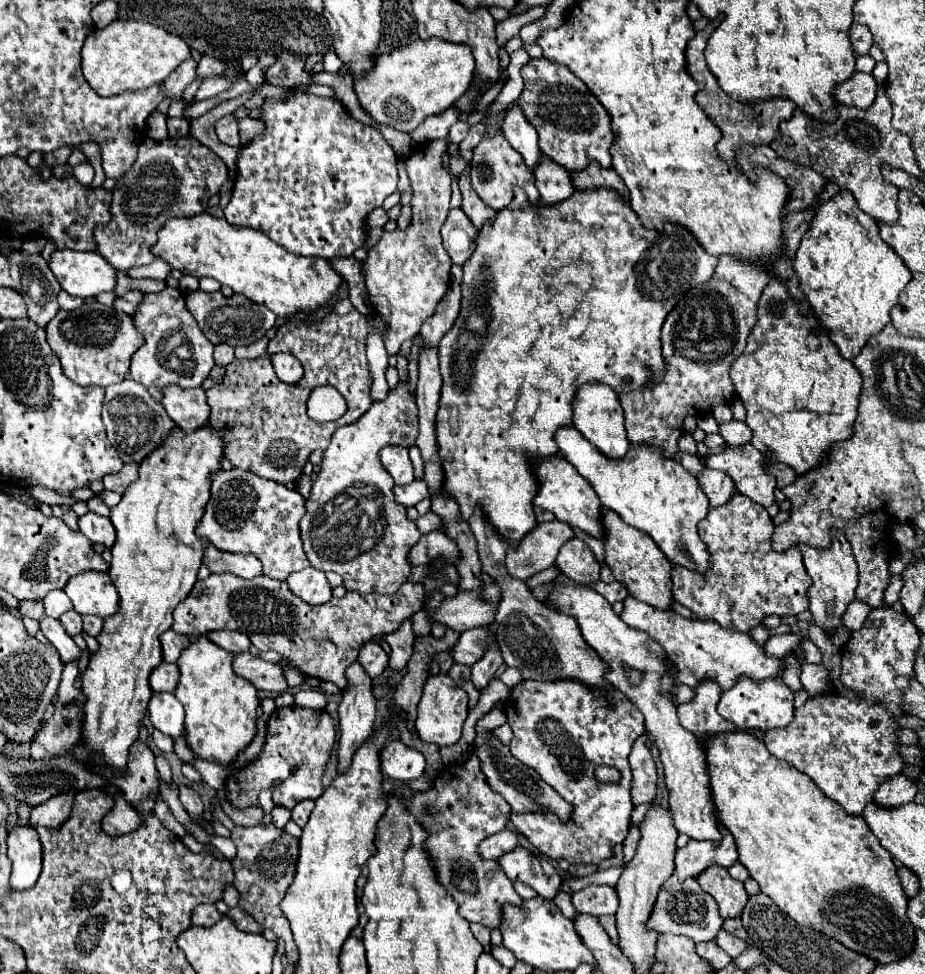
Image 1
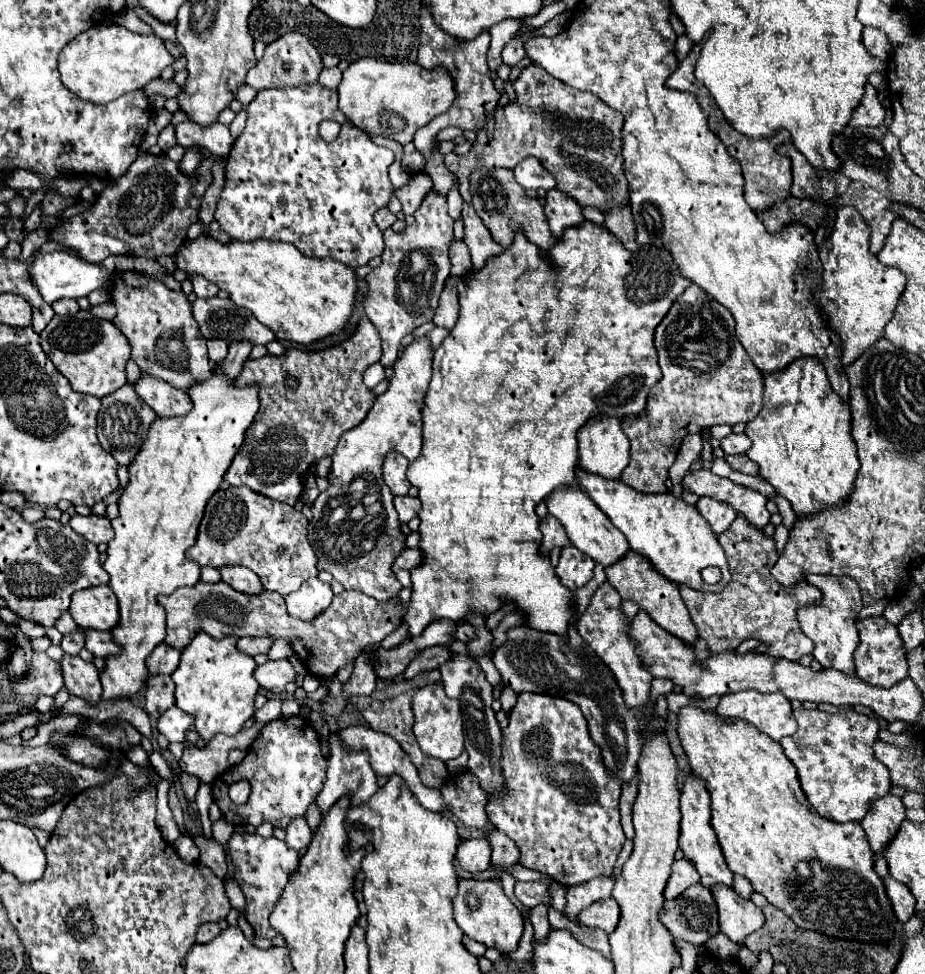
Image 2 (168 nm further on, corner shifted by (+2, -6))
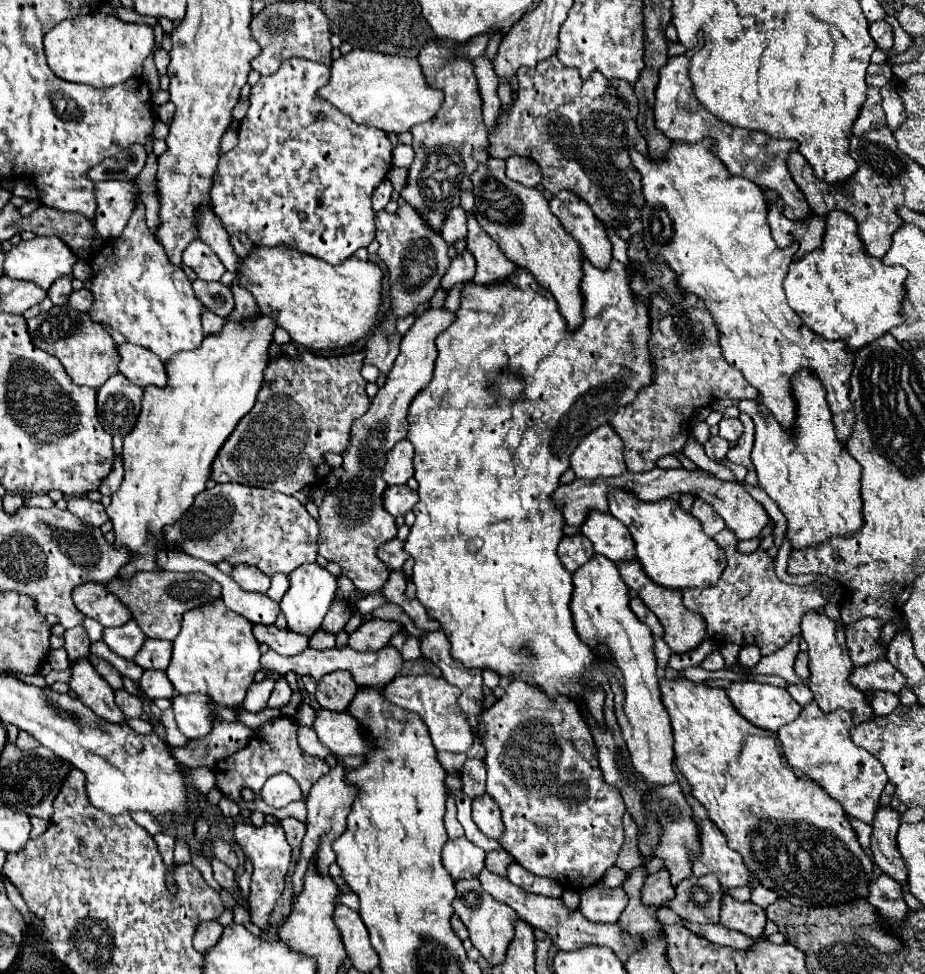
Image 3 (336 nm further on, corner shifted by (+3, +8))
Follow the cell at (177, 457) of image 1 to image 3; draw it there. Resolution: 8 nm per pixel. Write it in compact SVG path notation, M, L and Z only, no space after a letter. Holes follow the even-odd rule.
M258 314L254 318L248 318L248 320L226 320L222 330L218 334L208 334L204 338L204 342L200 344L198 350L190 350L190 352L180 352L180 354L174 354L168 362L166 362L166 374L168 374L168 386L164 388L158 388L158 386L148 386L144 388L144 394L142 394L142 410L138 414L138 420L136 420L136 426L132 428L130 434L124 436L124 450L122 450L122 456L124 456L124 480L120 484L120 488L116 492L112 492L112 502L110 506L106 508L106 514L110 516L112 524L114 524L114 532L116 532L116 546L126 546L134 556L136 560L132 560L124 570L120 570L120 578L130 578L132 574L136 574L138 570L158 570L156 566L156 552L160 548L164 548L164 542L162 542L162 526L166 524L174 524L182 514L184 510L188 510L188 506L194 502L194 496L200 494L204 488L206 488L206 482L210 480L210 466L220 450L220 446L226 442L226 438L232 434L232 430L236 428L236 424L240 422L242 416L246 416L254 402L256 402L256 396L258 396L258 390L262 386L262 378L264 378L264 368L268 366L270 362L270 356L268 356L268 348L272 344L272 334L276 330L276 314Z

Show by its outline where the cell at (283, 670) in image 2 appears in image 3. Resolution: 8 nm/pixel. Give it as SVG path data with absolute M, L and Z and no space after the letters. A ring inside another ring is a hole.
M384 646L376 652L356 652L352 648L328 648L328 650L314 650L314 648L306 648L302 654L298 656L280 656L276 654L274 650L268 650L266 654L262 654L260 658L262 662L262 668L266 668L268 672L274 672L274 674L288 674L288 672L296 672L298 676L312 676L316 682L324 676L324 674L330 674L330 672L336 672L336 670L346 670L352 674L354 682L360 684L360 686L386 686L388 682L392 682L400 670L402 670L402 654L394 648L394 646Z

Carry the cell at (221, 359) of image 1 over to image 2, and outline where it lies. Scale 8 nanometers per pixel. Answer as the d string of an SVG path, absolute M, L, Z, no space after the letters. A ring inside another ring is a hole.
M209 340L207 348L209 348L209 360L213 364L221 362L227 356L227 342L223 342L223 340Z

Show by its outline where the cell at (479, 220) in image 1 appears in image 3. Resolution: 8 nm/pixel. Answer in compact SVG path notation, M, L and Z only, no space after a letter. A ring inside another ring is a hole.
M468 214L468 250L476 258L476 284L504 284L508 278L516 272L516 266L504 256L500 246L484 232L480 230L476 218Z

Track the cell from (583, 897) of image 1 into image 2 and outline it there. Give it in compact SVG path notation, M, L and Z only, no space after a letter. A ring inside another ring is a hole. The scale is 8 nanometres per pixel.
M613 898L593 902L589 908L583 908L577 920L589 928L601 928L611 934L619 922L619 904Z

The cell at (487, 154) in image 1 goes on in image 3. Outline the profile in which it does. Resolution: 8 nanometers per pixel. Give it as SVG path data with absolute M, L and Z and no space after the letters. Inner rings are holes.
M490 158L486 166L480 166L472 174L474 184L474 216L482 230L498 242L506 258L512 260L518 268L530 270L536 282L546 288L558 302L560 314L566 318L568 330L578 330L584 322L582 306L582 250L580 244L564 230L560 220L550 212L548 200L536 188L526 188L512 182L504 174L504 160Z

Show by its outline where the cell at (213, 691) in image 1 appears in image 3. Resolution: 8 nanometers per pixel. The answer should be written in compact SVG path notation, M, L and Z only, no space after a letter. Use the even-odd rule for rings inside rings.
M212 598L212 602L206 602L204 606L188 610L188 614L184 614L182 630L172 642L172 660L166 670L168 680L178 692L204 692L212 698L214 706L240 706L258 670L260 670L260 646L252 634L252 624L244 616L230 612L220 598Z

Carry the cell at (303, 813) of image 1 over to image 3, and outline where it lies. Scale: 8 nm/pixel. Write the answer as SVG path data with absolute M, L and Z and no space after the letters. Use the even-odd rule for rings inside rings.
M284 818L282 822L282 828L286 832L286 840L292 848L300 848L300 842L304 838L304 832L306 832L306 826L302 822L298 822L296 818Z

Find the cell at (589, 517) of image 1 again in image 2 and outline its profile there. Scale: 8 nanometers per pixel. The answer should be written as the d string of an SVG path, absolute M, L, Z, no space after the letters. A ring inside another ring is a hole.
M579 486L557 488L557 492L547 496L545 502L547 502L549 514L563 524L571 544L581 552L585 552L587 556L591 556L595 562L603 566L611 566L613 562L623 558L625 552L629 550L629 544L625 544L625 536L621 536L621 532L617 532L617 528L613 528L613 524L605 520L605 514L601 512L601 508L597 508L597 504L593 504L593 500Z

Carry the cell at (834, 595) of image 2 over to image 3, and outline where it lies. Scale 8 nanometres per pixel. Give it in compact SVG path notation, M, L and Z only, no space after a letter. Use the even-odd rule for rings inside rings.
M810 612L802 620L802 636L808 644L808 666L810 666L810 678L808 686L814 694L816 704L820 706L822 712L832 712L836 708L846 708L852 712L852 722L862 724L868 720L874 720L874 712L870 704L866 702L866 696L856 690L848 676L854 670L854 664L850 660L846 640L844 640L844 626L840 622L834 622L826 618L822 612Z

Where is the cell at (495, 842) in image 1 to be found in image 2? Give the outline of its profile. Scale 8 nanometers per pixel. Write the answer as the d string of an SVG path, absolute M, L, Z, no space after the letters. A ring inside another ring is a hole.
M471 838L457 848L459 864L471 872L487 870L491 866L491 844L485 838Z

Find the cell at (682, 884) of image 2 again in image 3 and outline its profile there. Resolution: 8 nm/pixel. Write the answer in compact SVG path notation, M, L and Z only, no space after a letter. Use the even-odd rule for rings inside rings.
M666 870L650 874L642 886L642 904L644 906L662 906L664 902L674 898L674 888L670 884L670 876Z

